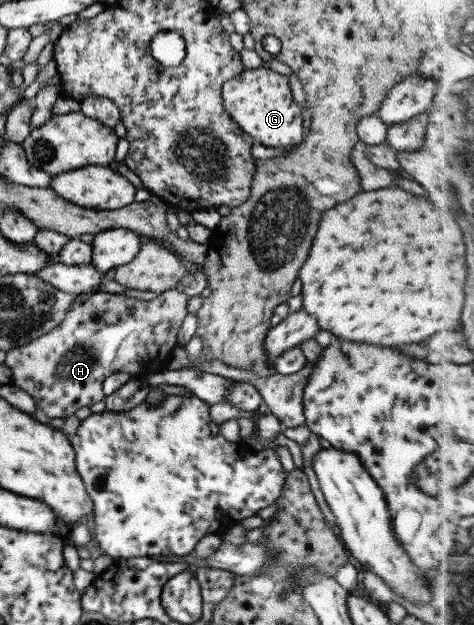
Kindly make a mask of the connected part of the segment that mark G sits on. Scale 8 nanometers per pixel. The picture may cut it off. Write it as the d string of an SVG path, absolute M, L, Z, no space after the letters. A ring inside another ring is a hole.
M265 65L243 70L221 86L223 108L255 143L275 147L281 151L300 144L303 140L302 109L293 102L287 77Z

